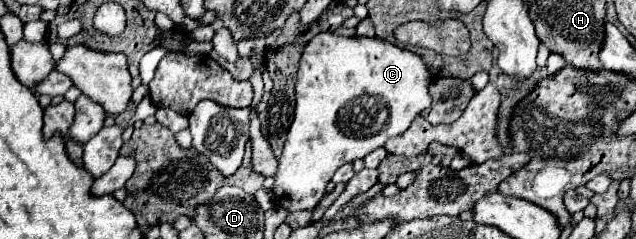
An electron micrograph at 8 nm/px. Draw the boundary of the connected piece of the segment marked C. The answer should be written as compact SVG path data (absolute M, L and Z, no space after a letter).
M335 33L315 35L303 49L297 83L295 83L295 119L287 133L283 153L275 171L273 195L275 203L291 213L315 209L321 197L327 193L327 183L333 173L349 161L363 159L385 141L409 129L413 119L431 105L431 95L427 93L431 73L423 59L407 49L383 41L379 37L341 37Z

